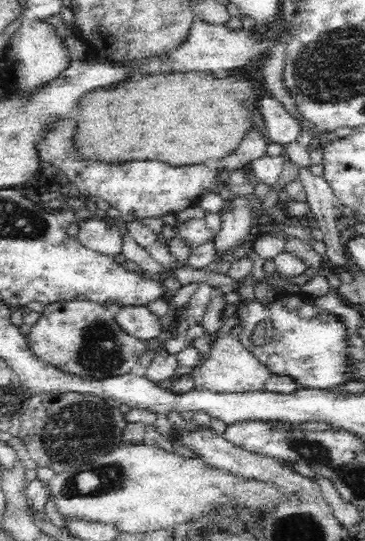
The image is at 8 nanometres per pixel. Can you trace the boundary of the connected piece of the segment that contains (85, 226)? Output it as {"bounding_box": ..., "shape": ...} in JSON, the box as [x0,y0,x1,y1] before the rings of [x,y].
{"bounding_box":[76,219,123,257],"shape":[[[85,219],[80,223],[76,239],[83,248],[101,253],[106,257],[119,257],[123,252],[123,229],[107,221]]]}

